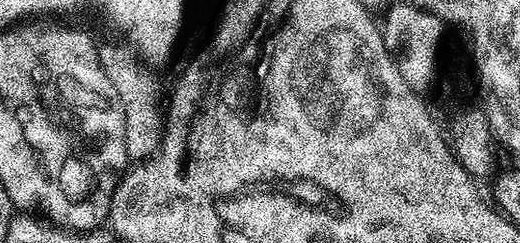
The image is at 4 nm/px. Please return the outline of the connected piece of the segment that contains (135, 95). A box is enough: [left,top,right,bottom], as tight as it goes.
[98,45,164,163]

